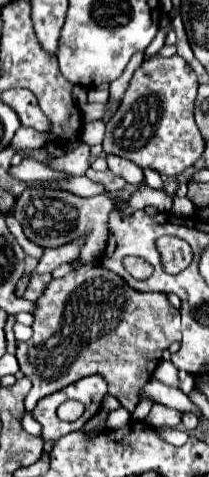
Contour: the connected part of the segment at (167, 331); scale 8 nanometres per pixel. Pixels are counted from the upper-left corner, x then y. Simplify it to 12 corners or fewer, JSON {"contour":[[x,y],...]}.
{"contour":[[98,262],[50,280],[16,360],[44,396],[100,374],[128,412],[182,338]]}

